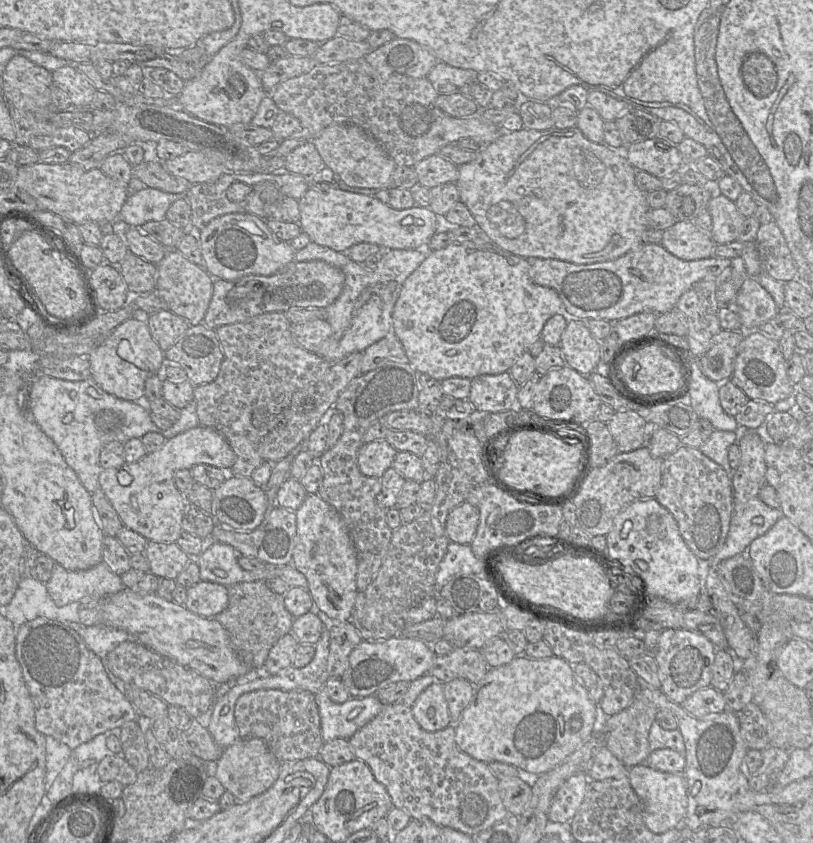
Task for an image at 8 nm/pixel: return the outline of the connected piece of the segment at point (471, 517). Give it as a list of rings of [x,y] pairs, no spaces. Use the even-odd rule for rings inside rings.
[[[468,501],[452,509],[446,520],[446,534],[449,541],[458,544],[472,542],[480,521],[479,509]]]

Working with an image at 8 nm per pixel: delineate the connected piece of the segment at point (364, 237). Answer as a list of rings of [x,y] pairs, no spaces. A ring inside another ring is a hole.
[[[310,187],[299,199],[299,211],[302,232],[314,243],[341,253],[362,242],[376,244],[382,249],[426,249],[431,237],[444,227],[442,219],[429,207],[414,205],[396,210],[375,196],[340,189]]]

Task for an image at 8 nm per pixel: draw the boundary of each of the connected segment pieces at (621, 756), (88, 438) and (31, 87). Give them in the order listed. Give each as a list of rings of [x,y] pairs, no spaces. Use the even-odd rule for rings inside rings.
[[[634,698],[631,704],[619,713],[601,718],[605,746],[626,768],[645,763],[651,753],[648,736],[657,711],[649,702]]]
[[[40,375],[31,384],[29,408],[35,423],[53,441],[65,462],[90,494],[99,488],[99,474],[103,470],[100,465],[100,452],[109,442],[125,443],[132,438],[141,439],[149,432],[160,433],[168,440],[200,425],[195,399],[180,410],[177,422],[169,429],[161,430],[153,423],[144,402],[117,398],[105,392],[91,377],[83,381],[67,381]],[[67,413],[73,414],[73,420],[65,424],[63,418]]]
[[[17,54],[4,67],[3,94],[10,116],[16,128],[16,143],[36,151],[52,147],[65,147],[71,152],[84,147],[93,135],[77,127],[58,127],[35,117],[38,109],[46,109],[52,104],[52,91],[55,87],[52,72]]]

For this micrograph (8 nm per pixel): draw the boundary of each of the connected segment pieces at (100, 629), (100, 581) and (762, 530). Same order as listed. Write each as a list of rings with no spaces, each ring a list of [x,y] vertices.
[[[62,622],[73,628],[87,646],[106,664],[107,655],[122,642],[133,640],[124,630],[100,625],[85,626],[76,622]]]
[[[55,562],[52,575],[45,584],[57,607],[78,603],[81,608],[93,608],[105,597],[125,589],[120,576],[104,562],[78,571],[67,570]]]
[[[759,497],[747,502],[734,502],[725,544],[713,558],[700,561],[704,567],[717,569],[722,561],[746,553],[750,543],[764,535],[781,517],[783,512],[780,508],[766,505]]]

